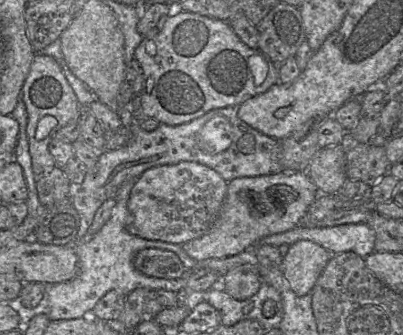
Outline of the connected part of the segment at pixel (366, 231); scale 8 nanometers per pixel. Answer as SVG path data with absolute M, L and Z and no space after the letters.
M365 223L341 224L331 227L296 226L281 233L269 234L259 242L267 244L307 240L319 244L331 255L353 252L363 258L374 252L375 233Z

